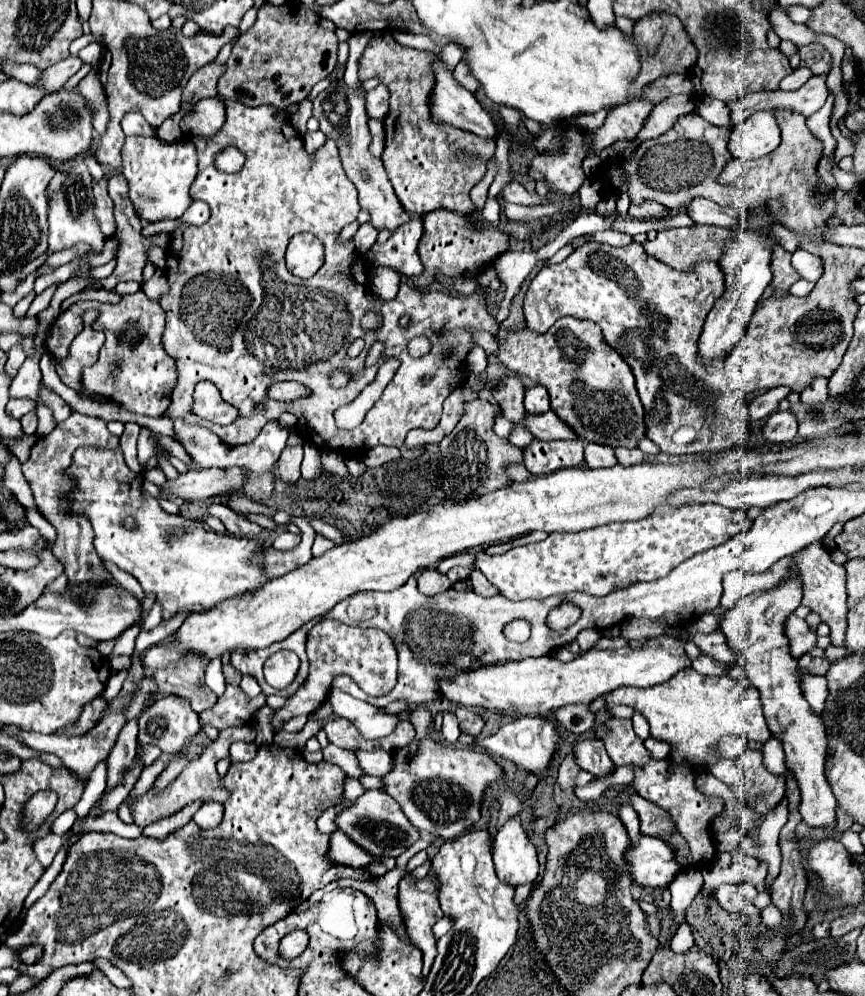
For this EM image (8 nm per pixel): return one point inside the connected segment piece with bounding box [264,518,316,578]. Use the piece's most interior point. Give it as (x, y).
(278, 563)

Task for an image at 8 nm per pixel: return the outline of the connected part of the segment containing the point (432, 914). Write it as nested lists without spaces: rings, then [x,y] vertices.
[[[407,874],[404,875],[399,884],[398,902],[400,902],[400,910],[404,914],[406,930],[412,938],[414,946],[418,946],[422,956],[424,956],[422,976],[428,976],[430,966],[432,966],[434,956],[436,956],[436,938],[432,936],[432,926],[442,918],[442,910],[440,910],[440,904],[438,904],[438,884],[435,878],[428,875],[426,878],[418,880]]]

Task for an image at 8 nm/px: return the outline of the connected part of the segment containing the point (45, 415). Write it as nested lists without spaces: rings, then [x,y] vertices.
[[[38,406],[36,414],[38,416],[38,426],[35,435],[40,439],[44,438],[56,427],[56,422],[54,422],[52,411],[45,406]]]

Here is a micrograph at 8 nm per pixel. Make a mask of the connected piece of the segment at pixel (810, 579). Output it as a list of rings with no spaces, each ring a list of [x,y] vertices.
[[[822,542],[810,544],[808,548],[802,548],[800,552],[796,552],[794,556],[786,556],[774,564],[770,570],[764,574],[743,574],[736,571],[727,573],[723,578],[723,587],[725,587],[724,596],[722,596],[722,608],[728,610],[737,603],[738,599],[746,597],[759,591],[766,591],[776,587],[782,580],[790,578],[790,574],[794,574],[800,578],[802,582],[802,600],[801,604],[808,606],[812,612],[820,614],[822,622],[830,626],[832,630],[832,644],[834,646],[842,646],[844,642],[844,634],[846,634],[846,614],[848,614],[848,606],[846,606],[846,570],[844,566],[838,566],[832,562],[830,552],[822,546]]]

